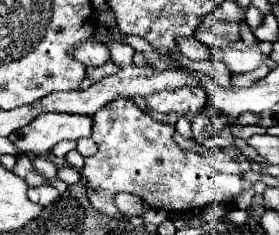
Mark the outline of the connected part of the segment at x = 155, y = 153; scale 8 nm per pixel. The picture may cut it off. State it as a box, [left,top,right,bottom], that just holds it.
[83,98,243,218]

